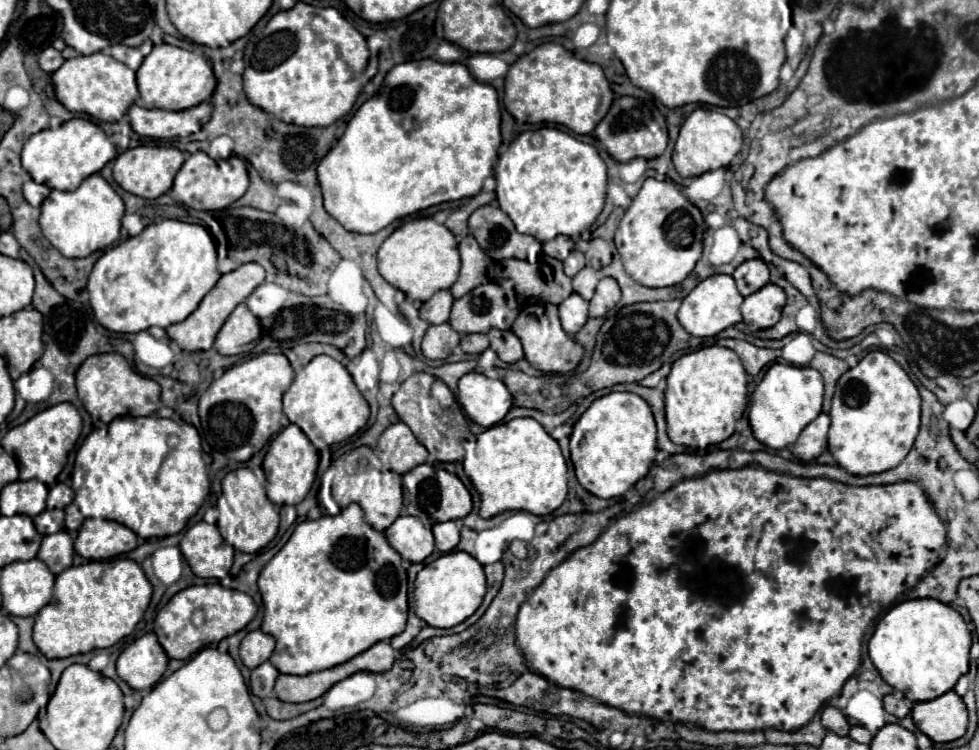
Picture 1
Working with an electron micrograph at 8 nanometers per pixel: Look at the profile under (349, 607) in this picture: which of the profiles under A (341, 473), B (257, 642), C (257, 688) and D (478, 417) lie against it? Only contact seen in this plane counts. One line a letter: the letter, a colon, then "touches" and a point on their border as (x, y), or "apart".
A: touches (363, 515)
B: touches (273, 638)
C: touches (274, 666)
D: apart

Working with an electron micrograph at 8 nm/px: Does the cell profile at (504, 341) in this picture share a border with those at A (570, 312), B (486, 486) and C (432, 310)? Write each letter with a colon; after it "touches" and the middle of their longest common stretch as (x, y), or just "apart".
A: apart
B: apart
C: apart

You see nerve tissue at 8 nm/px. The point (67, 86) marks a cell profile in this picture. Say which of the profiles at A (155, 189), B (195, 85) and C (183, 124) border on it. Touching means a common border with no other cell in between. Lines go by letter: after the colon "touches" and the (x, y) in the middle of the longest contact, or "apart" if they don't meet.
A: apart
B: touches (137, 87)
C: touches (129, 107)

